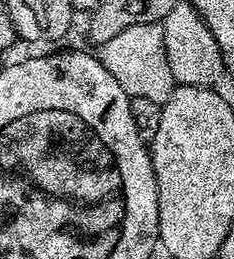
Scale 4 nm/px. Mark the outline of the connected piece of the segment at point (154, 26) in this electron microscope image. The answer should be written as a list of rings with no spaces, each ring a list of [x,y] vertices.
[[[162,23],[132,24],[124,28],[124,32],[112,36],[112,40],[101,46],[96,57],[104,64],[104,68],[108,68],[108,72],[112,72],[116,84],[120,84],[120,88],[124,88],[131,98],[143,97],[161,104],[168,100],[168,96],[172,96],[176,83],[172,68],[168,68],[168,52],[164,52]]]

